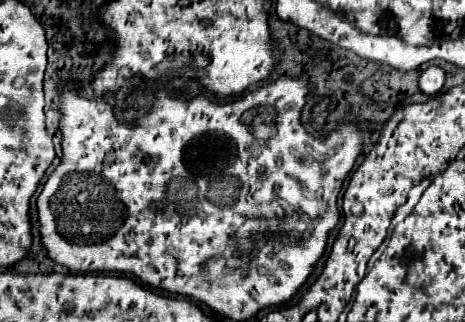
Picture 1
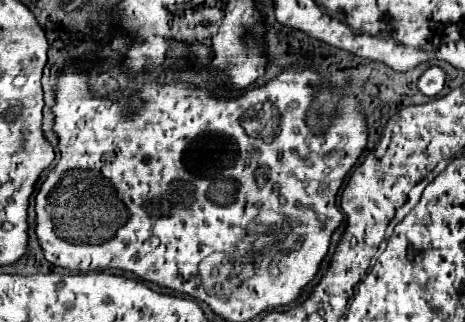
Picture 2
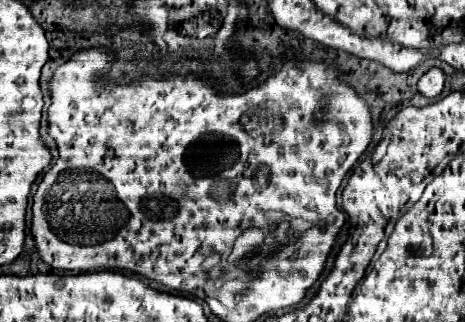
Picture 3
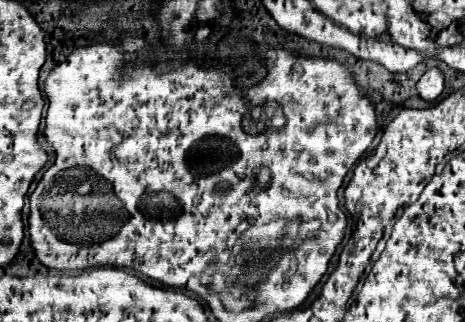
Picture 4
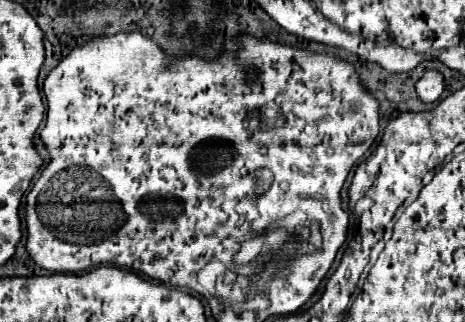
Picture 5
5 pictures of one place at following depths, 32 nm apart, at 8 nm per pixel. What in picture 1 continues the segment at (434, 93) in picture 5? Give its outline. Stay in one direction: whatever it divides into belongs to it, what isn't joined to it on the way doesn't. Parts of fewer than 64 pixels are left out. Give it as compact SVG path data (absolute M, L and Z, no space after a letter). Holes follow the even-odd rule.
M430 66L428 70L424 70L424 72L420 74L418 86L420 86L420 90L422 90L424 94L428 94L428 96L438 94L438 92L442 90L442 86L444 86L444 70L438 68L438 66Z

